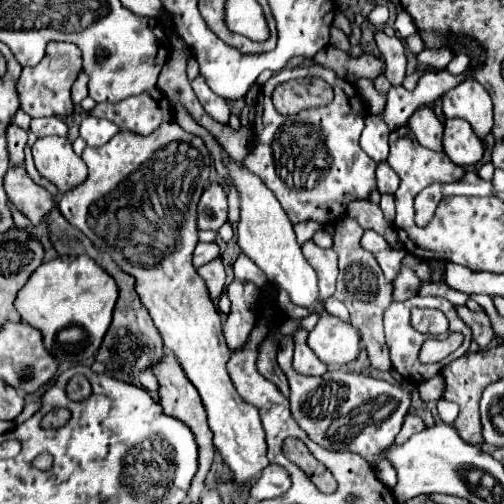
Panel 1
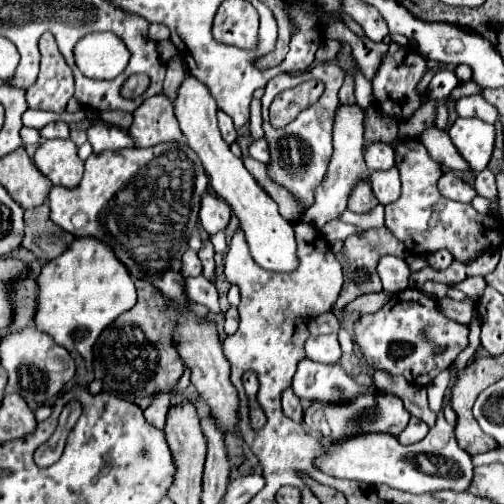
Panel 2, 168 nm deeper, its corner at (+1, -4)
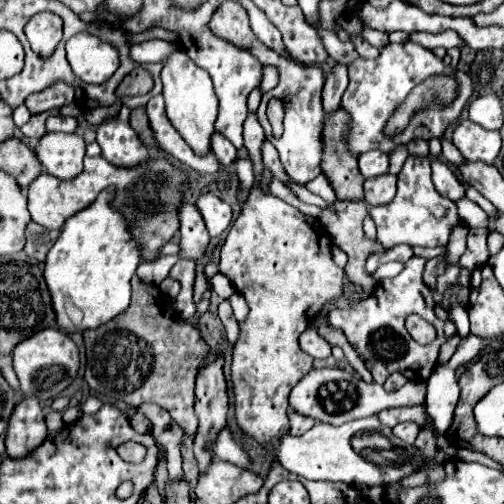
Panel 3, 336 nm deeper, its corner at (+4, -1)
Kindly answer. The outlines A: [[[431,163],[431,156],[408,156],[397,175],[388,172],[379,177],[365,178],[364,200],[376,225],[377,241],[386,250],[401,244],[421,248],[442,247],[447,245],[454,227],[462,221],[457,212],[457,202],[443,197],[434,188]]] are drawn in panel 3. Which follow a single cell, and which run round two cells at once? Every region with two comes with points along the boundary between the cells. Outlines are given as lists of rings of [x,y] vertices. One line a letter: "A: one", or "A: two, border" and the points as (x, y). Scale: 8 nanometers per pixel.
A: two, border (397, 175), (395, 177), (396, 191), (391, 200), (384, 204), (371, 205), (369, 207)

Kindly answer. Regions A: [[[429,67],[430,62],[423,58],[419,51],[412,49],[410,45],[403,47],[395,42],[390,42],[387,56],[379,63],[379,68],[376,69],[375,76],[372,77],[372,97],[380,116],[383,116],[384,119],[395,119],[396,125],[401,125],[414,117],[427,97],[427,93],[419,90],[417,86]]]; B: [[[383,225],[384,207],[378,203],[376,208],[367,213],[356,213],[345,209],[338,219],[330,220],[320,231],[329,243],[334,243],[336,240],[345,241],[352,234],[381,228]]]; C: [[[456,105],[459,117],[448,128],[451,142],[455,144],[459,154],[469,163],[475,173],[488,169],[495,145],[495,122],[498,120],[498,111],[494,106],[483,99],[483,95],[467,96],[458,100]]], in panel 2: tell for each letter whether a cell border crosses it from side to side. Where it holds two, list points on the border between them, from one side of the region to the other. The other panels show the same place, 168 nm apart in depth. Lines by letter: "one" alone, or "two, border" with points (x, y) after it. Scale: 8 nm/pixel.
A: one
B: two, border (337, 219), (357, 225), (363, 231)
C: two, border (459, 117), (474, 117), (493, 124)

